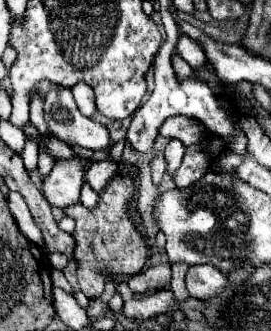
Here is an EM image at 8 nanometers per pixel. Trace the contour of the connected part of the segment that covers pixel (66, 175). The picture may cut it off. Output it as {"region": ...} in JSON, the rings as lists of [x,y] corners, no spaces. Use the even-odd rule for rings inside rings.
{"region":[[[68,159],[54,161],[52,171],[42,179],[42,195],[56,207],[68,207],[80,201],[80,187],[86,169],[92,165],[92,159]]]}

